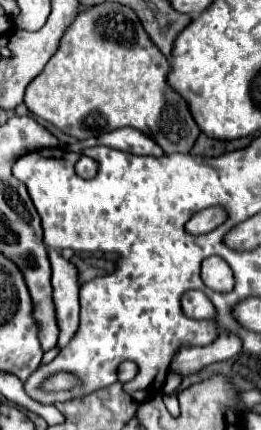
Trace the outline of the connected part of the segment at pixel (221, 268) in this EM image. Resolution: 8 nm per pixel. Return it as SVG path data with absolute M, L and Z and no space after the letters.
M211 256L211 258L207 258L203 262L201 278L203 278L205 286L215 290L215 292L229 292L229 290L233 290L233 270L219 256Z

